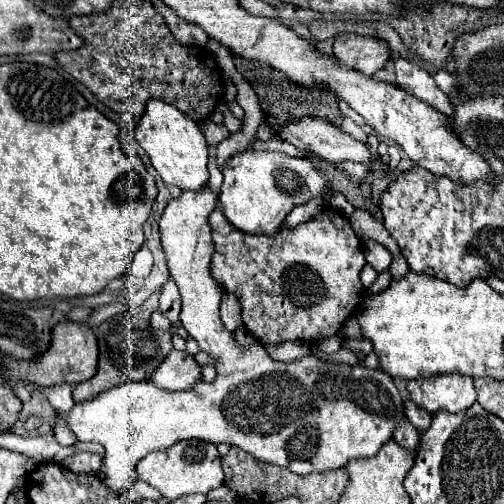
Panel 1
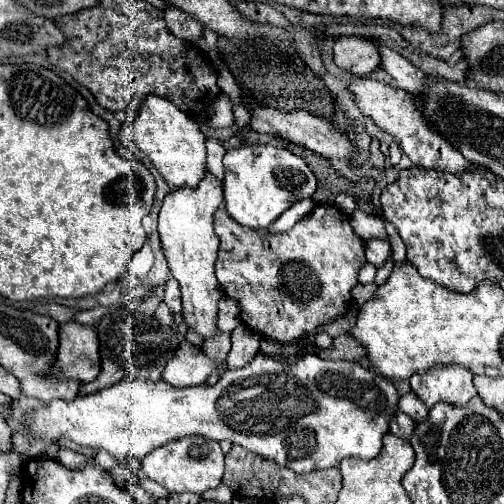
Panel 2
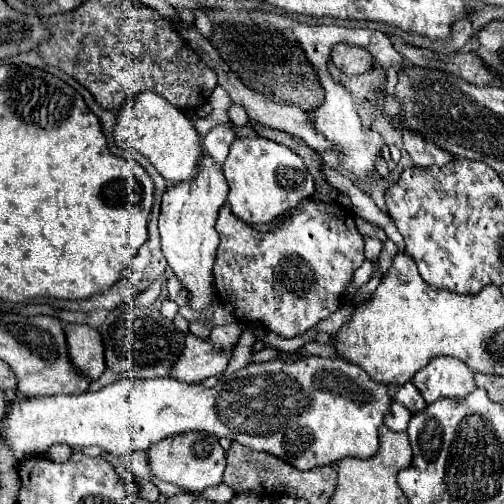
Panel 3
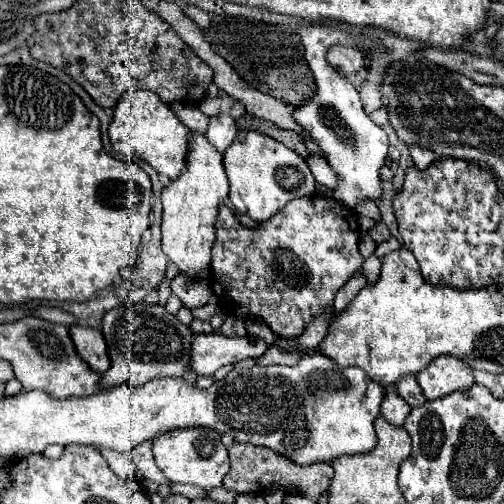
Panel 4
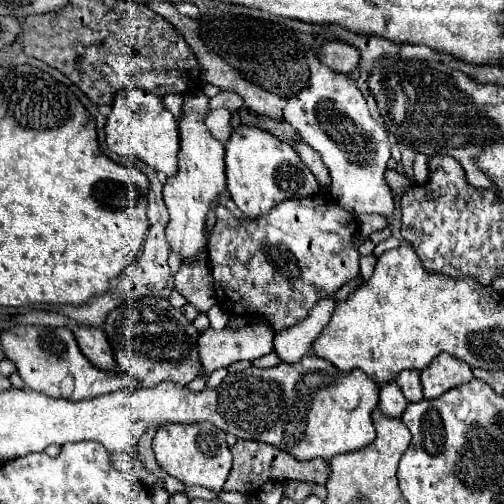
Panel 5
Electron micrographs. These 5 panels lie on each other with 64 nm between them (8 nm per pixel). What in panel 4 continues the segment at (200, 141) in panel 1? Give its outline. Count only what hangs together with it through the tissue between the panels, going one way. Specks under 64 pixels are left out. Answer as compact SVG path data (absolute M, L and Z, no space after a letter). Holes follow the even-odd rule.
M148 90L126 94L118 104L112 124L108 128L108 136L116 152L136 154L144 158L158 174L166 176L168 180L176 180L178 174L182 174L188 166L190 134L190 128L180 122L170 104L162 102L160 96Z

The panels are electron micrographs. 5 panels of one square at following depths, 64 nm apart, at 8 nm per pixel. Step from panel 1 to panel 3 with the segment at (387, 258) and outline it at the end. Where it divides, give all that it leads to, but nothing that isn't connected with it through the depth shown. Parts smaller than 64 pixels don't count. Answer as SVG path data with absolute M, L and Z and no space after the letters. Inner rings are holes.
M368 238L368 240L366 240L366 246L364 246L366 258L368 258L370 262L378 262L378 256L380 256L382 248L384 248L384 242L374 240L374 238Z

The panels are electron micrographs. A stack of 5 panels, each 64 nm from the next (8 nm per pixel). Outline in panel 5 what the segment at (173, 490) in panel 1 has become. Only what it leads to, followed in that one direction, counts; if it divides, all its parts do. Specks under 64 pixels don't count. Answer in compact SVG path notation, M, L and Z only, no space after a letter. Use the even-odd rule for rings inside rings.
M168 424L156 430L152 448L160 468L164 468L170 476L178 478L186 486L196 484L218 492L222 490L228 478L228 472L232 468L232 454L224 442L224 436L226 434L214 424L192 424L192 426Z

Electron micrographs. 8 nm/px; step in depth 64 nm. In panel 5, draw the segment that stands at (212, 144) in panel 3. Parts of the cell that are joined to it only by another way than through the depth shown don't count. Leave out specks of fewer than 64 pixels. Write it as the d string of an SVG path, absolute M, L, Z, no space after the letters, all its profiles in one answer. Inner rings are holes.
M224 108L216 109L206 116L206 126L208 126L208 130L210 130L212 136L214 136L218 142L222 142L222 144L226 144L228 138L230 138L230 134L232 134L230 120L231 113Z

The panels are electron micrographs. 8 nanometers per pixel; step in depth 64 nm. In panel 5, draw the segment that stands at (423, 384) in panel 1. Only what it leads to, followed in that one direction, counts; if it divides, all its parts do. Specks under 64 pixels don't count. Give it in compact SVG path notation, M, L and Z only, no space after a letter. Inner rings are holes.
M440 354L424 372L420 372L424 398L432 400L442 396L444 392L458 388L462 384L468 384L472 380L472 370L462 360L456 360L450 354Z

